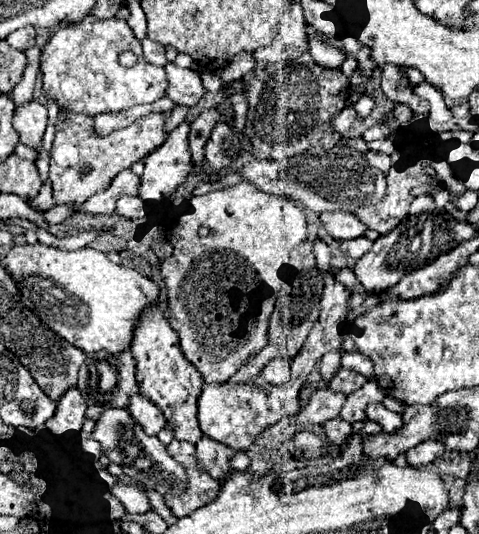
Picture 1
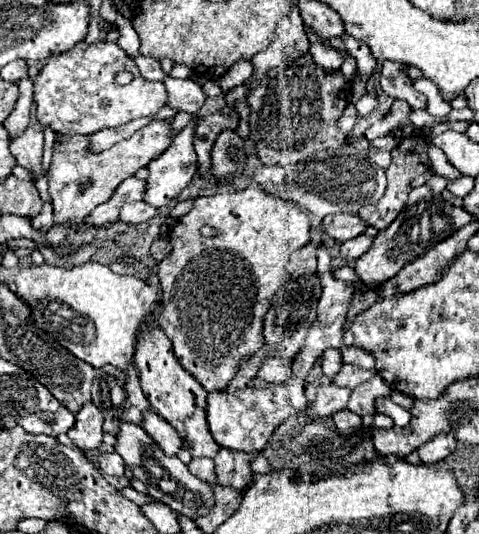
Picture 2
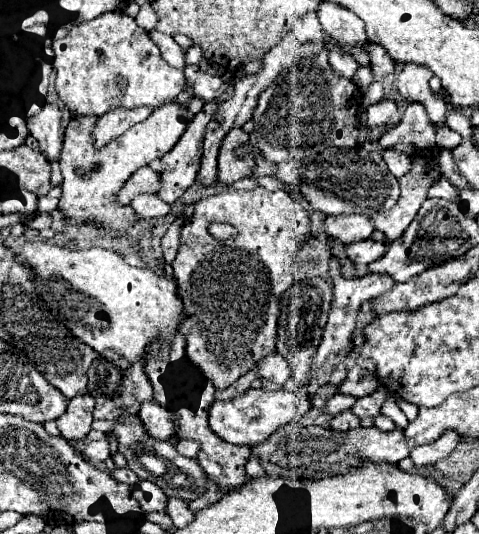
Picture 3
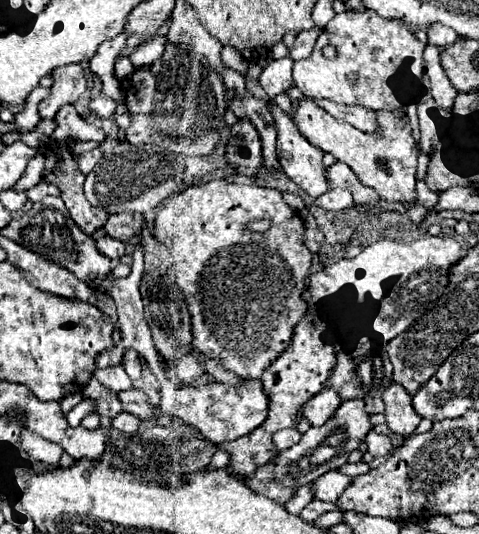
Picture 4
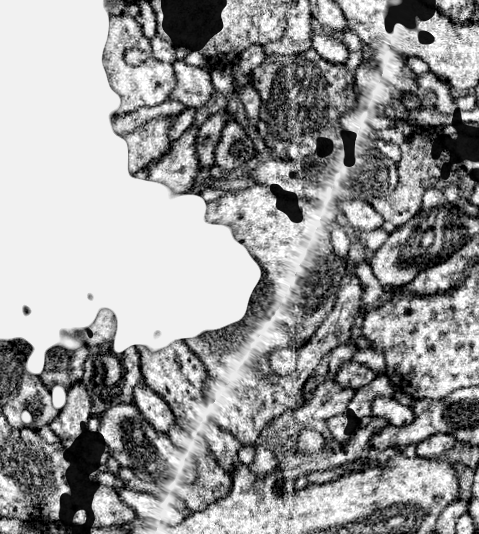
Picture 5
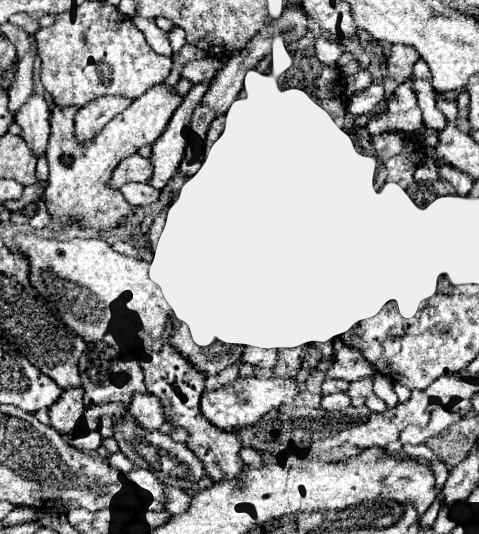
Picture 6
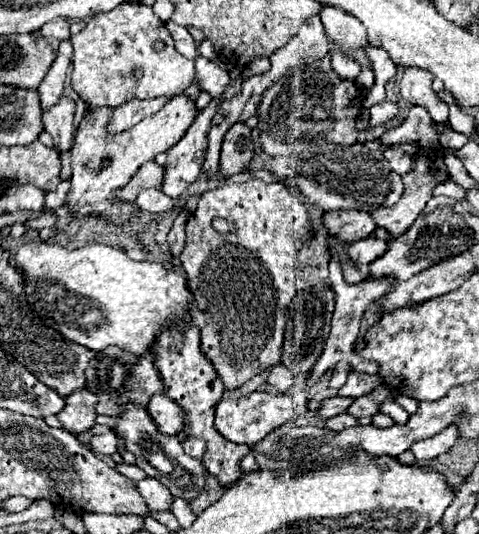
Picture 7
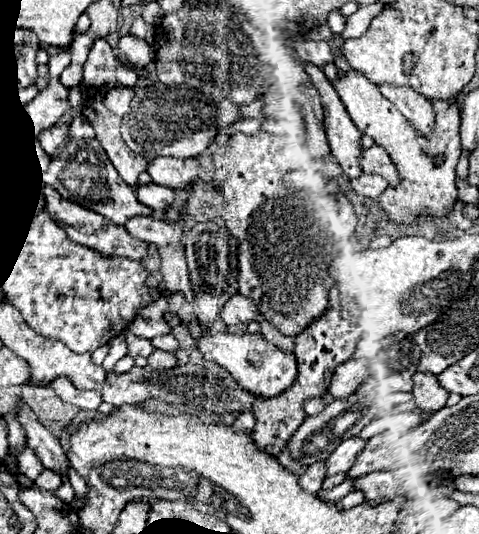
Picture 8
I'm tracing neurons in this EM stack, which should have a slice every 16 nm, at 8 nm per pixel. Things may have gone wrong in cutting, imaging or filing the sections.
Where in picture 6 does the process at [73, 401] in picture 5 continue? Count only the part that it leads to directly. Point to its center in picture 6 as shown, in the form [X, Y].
[65, 415]

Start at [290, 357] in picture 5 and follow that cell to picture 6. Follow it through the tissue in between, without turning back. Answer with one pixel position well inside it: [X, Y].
[263, 353]

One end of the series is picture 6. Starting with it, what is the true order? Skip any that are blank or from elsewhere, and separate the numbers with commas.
6, 8, 3, 7, 4, 2, 1, 5

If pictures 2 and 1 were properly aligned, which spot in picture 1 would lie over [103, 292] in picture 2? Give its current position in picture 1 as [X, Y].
[101, 279]

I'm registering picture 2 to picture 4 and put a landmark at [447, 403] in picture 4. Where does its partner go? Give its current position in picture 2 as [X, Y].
[41, 421]

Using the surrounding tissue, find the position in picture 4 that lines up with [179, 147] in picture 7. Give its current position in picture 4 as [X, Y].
[308, 148]

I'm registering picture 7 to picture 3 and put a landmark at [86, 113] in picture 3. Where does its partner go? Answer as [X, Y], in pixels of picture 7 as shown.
[100, 107]

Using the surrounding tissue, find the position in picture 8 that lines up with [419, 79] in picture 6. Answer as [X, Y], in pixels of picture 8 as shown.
[84, 34]

